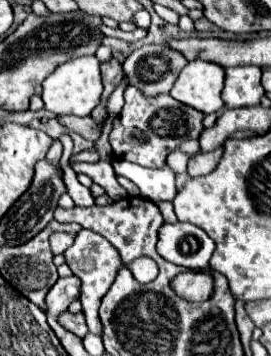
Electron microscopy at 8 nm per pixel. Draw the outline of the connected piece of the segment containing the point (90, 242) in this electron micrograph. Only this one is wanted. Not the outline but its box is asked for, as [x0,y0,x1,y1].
[64,230,120,336]

